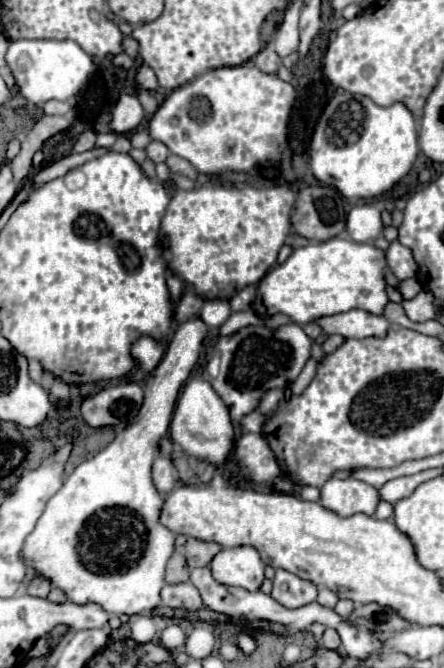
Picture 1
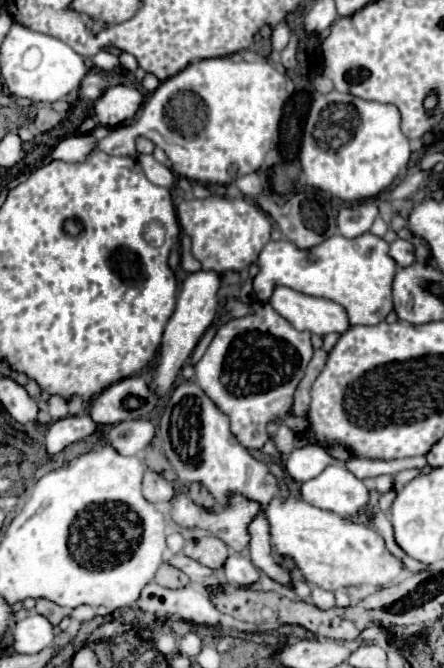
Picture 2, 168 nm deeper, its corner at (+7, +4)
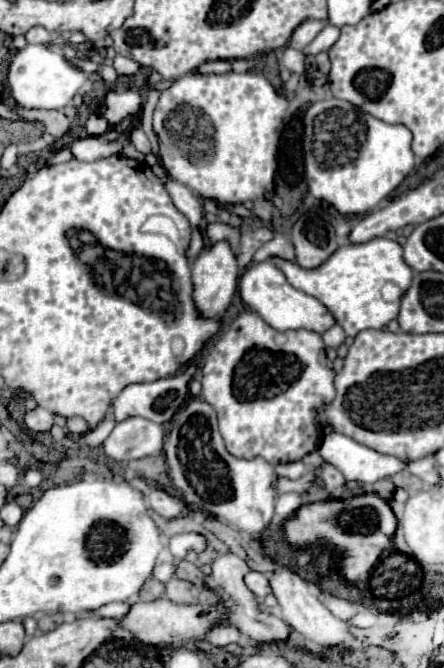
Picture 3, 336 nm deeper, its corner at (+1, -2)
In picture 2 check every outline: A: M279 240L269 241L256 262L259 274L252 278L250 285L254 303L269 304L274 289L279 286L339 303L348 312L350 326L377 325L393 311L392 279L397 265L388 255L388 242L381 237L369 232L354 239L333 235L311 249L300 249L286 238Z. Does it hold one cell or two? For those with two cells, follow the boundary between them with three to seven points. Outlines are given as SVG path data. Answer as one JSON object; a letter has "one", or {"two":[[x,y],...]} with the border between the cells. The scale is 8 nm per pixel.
{"A":"one"}

